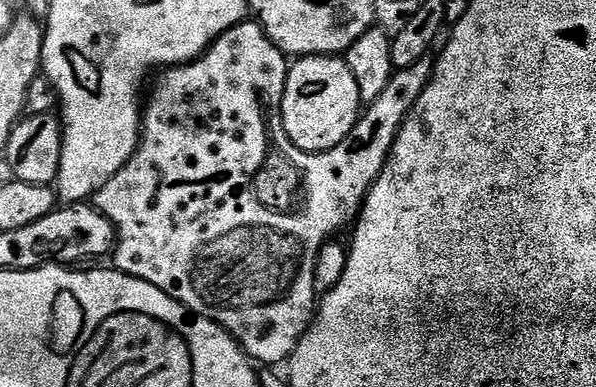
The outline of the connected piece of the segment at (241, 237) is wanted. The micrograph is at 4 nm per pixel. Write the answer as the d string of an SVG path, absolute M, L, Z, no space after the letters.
M247 19L240 25L233 25L228 32L217 37L197 61L167 68L161 74L163 77L155 83L150 102L147 105L145 102L144 105L137 151L130 157L129 163L119 173L112 175L112 179L108 179L108 183L104 183L104 187L100 187L100 191L92 198L94 208L99 209L114 225L116 244L112 254L113 268L119 273L152 283L152 287L160 287L160 291L179 301L185 309L215 321L241 345L242 352L255 362L263 361L262 365L266 367L278 367L281 361L282 364L289 362L302 341L302 336L310 330L310 324L314 322L318 306L315 264L320 251L329 239L333 238L330 236L346 226L349 228L357 220L375 179L382 174L383 167L389 161L391 147L398 138L407 115L414 109L434 73L434 62L435 60L427 55L416 64L393 72L386 89L365 108L349 137L326 152L308 153L296 147L284 130L282 96L286 90L287 54L270 40L257 20Z

